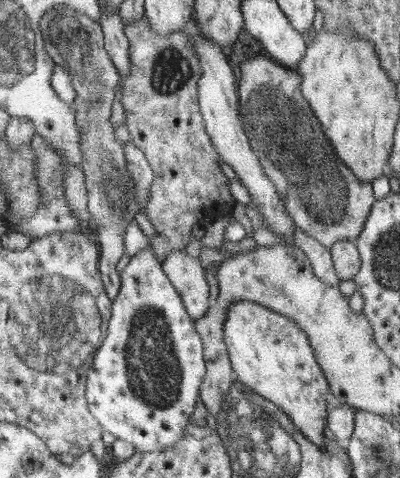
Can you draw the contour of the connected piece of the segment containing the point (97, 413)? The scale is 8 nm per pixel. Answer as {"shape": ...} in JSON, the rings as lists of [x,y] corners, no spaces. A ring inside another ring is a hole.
{"shape":[[[151,245],[131,258],[120,277],[121,290],[114,299],[105,343],[87,372],[85,397],[88,398],[90,412],[104,430],[117,439],[131,442],[141,453],[160,452],[182,438],[196,411],[207,374],[204,340],[197,332],[195,322],[190,319],[180,294],[166,277],[164,266],[154,256]]]}

